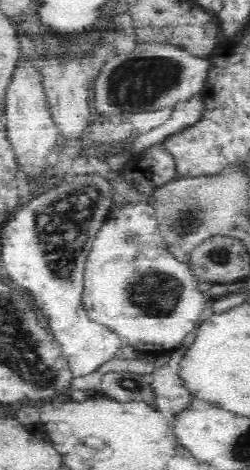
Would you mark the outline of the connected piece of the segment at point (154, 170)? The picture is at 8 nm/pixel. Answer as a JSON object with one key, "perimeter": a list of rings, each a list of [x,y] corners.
{"perimeter":[[[159,140],[147,146],[144,150],[131,154],[126,162],[121,166],[119,176],[126,181],[128,187],[132,187],[135,191],[138,191],[140,195],[150,195],[153,197],[153,193],[160,187],[171,183],[177,177],[175,158],[173,154],[169,153],[169,150],[165,148],[165,140]]]}

